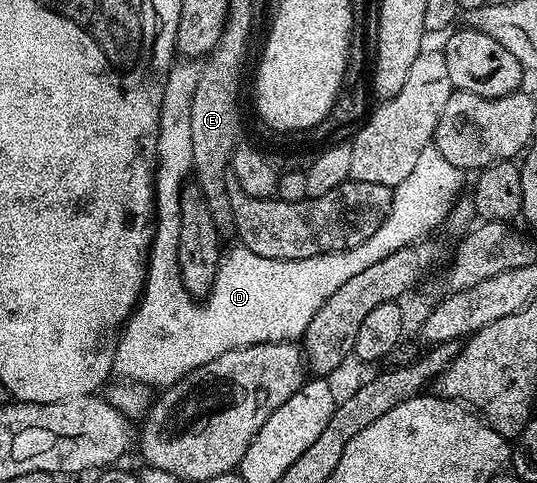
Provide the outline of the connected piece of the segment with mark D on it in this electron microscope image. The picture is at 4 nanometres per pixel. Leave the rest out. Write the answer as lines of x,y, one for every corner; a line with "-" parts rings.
173,64
162,91
154,177
156,203
152,245
148,249
148,274
144,276
140,299
120,331
112,360
113,370
121,373
125,382
146,385
156,391
178,384
188,373
218,359
218,355
226,355
226,351
275,341
299,342
306,327
310,327
310,319
318,315
318,307
322,307
322,303
326,303
342,283
354,279
354,275
362,275
366,267
386,259
386,255
394,255
394,251
435,234
432,232
447,222
448,212
462,193
462,170
448,162
435,144
427,145
422,155
418,155
414,171
393,188
390,215
386,215
382,227
378,227
366,243
358,243
358,247
350,247
344,253
289,261
266,259
254,255
254,251
245,245
233,244
233,249
221,256
214,287
201,303
186,291
178,265
182,227
180,196
186,182
193,176
190,103
194,103
199,74
199,64

